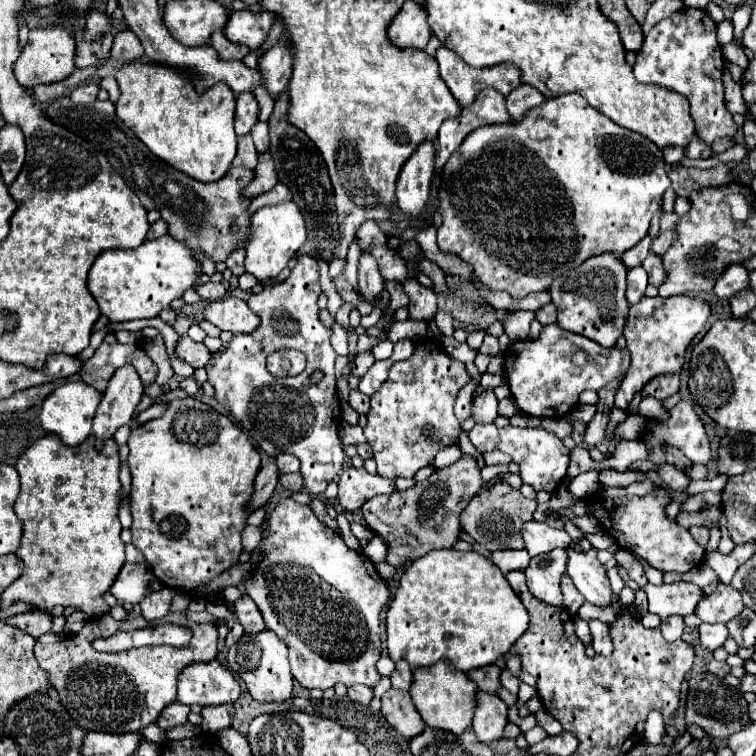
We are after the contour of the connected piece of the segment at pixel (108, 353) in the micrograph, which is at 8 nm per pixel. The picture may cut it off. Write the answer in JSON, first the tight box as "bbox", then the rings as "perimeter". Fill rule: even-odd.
{"bbox":[75,333,157,387],"perimeter":[[[109,333],[105,343],[95,351],[95,355],[85,363],[85,367],[97,367],[95,369],[83,369],[75,379],[81,379],[85,383],[91,383],[97,387],[97,381],[109,381],[111,373],[119,369],[121,365],[135,365],[141,381],[145,385],[153,383],[157,377],[157,367],[149,359],[149,355],[139,345],[121,345],[113,339],[115,335]],[[103,373],[103,375],[101,375]]]}

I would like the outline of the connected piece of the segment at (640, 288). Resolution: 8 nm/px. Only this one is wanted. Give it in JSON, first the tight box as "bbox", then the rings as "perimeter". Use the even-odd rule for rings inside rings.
{"bbox":[627,267,647,305],"perimeter":[[[633,267],[627,273],[627,301],[629,305],[639,303],[639,299],[645,295],[647,287],[647,271],[643,267]]]}

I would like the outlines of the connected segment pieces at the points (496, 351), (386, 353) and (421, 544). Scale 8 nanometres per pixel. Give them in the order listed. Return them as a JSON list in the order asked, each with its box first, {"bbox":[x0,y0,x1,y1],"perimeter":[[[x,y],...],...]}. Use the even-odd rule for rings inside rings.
[{"bbox":[479,335,501,357],"perimeter":[[[485,335],[485,341],[483,341],[483,345],[481,345],[481,349],[479,349],[481,353],[485,353],[485,355],[489,355],[489,357],[497,357],[497,355],[501,355],[501,349],[499,349],[499,343],[497,343],[497,337],[493,337],[493,335]]]},{"bbox":[373,339,393,361],"perimeter":[[[389,339],[373,347],[373,357],[375,357],[377,361],[379,361],[379,359],[389,359],[391,353],[393,353],[393,343],[391,343]]]},{"bbox":[361,455,483,567],"perimeter":[[[461,455],[459,461],[455,461],[449,467],[435,469],[427,481],[417,483],[415,487],[407,491],[395,491],[391,495],[379,495],[375,499],[369,499],[361,507],[361,511],[363,511],[365,523],[389,543],[387,563],[395,567],[403,567],[405,563],[417,557],[423,557],[431,549],[453,547],[461,533],[459,513],[477,495],[477,491],[481,489],[481,483],[483,481],[481,481],[481,471],[477,467],[477,459],[473,455]],[[455,487],[461,487],[463,491],[455,491]],[[443,493],[449,493],[449,495],[443,495]],[[441,509],[443,513],[437,519],[437,513]]]}]

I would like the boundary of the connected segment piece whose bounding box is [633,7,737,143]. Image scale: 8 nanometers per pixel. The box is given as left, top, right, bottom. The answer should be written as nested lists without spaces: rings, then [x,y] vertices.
[[[691,7],[675,11],[651,29],[637,53],[637,63],[633,65],[635,79],[643,77],[643,83],[653,83],[687,97],[697,137],[705,143],[713,143],[717,137],[725,135],[733,137],[737,133],[733,115],[725,107],[721,81],[724,69],[723,53],[717,43],[717,23],[707,11]]]

